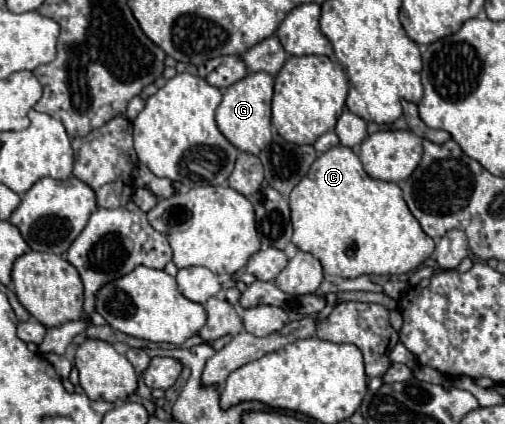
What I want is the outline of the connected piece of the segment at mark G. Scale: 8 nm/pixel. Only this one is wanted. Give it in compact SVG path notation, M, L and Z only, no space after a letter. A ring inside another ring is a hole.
M260 71L248 73L238 83L224 89L224 97L220 107L216 109L216 125L224 131L224 137L240 151L258 155L272 139L272 123L270 123L270 103L272 103L272 87L274 77Z

